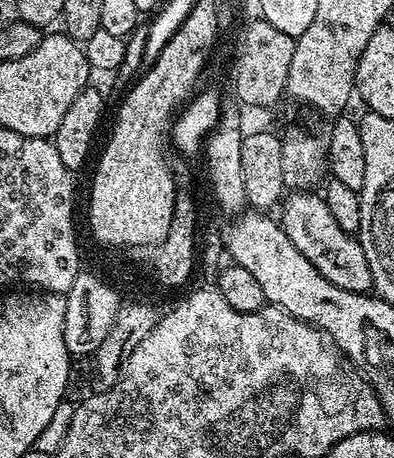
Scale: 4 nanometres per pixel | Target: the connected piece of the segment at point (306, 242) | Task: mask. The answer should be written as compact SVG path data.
M297 190L289 201L286 199L285 213L279 216L279 223L285 229L287 238L295 242L299 254L334 284L336 288L342 288L348 292L368 293L373 288L371 278L371 266L367 266L367 254L363 254L363 246L360 239L352 232L345 232L339 222L335 222L331 210L327 210L327 202L324 195L312 196L312 191Z

